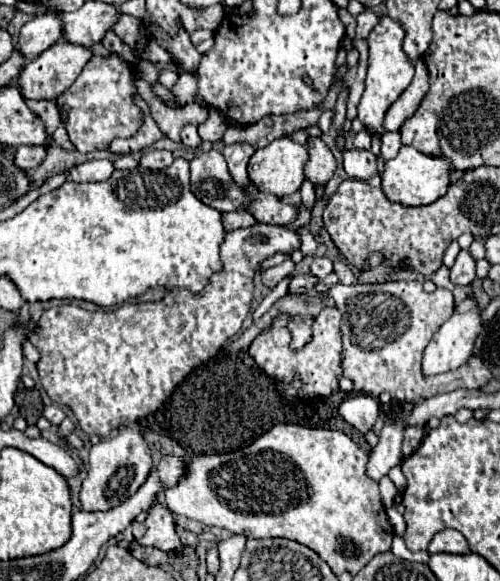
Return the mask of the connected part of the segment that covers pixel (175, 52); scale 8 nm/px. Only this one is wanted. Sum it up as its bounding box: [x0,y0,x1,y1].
[169,28,201,72]

